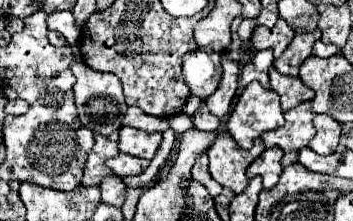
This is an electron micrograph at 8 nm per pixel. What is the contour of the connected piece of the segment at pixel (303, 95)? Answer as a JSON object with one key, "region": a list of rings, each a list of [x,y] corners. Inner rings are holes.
{"region":[[[274,67],[270,71],[270,87],[272,87],[272,91],[276,91],[280,95],[284,111],[294,109],[302,101],[312,101],[314,99],[314,91],[310,87],[306,87],[298,77],[280,75]]]}

